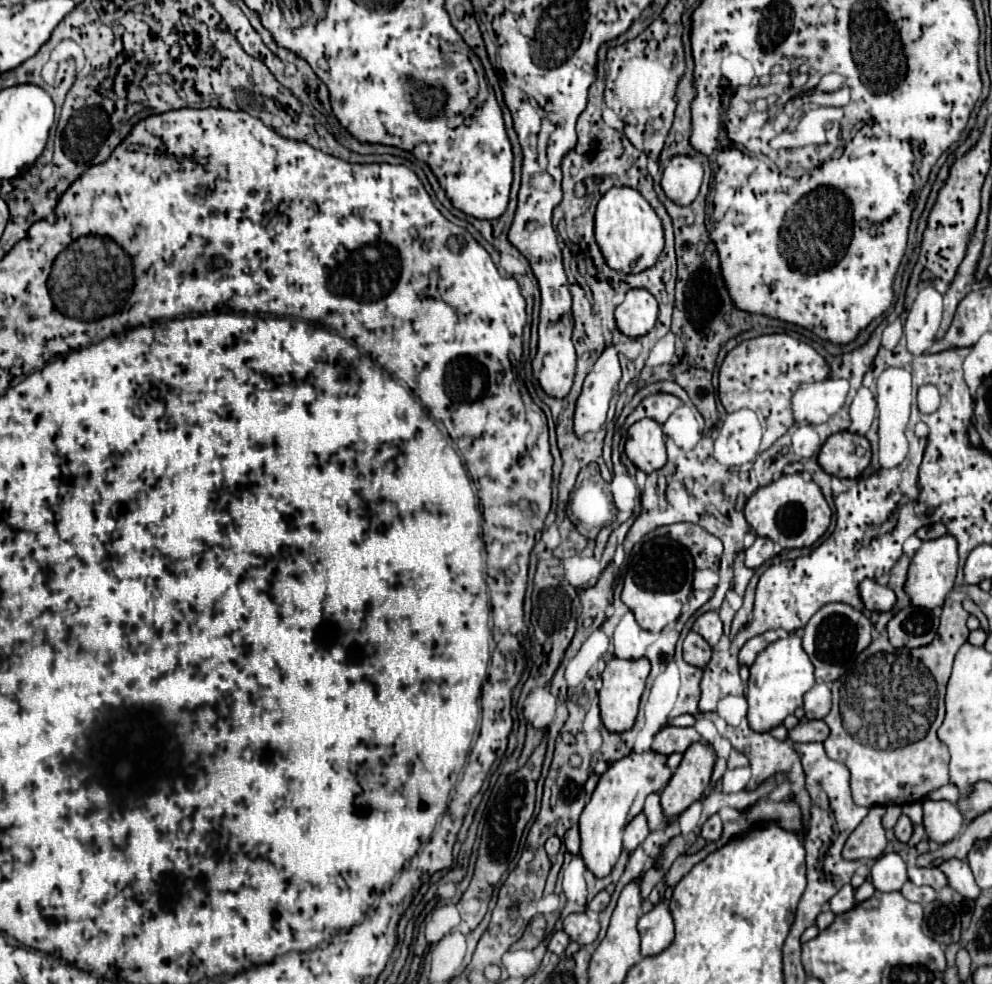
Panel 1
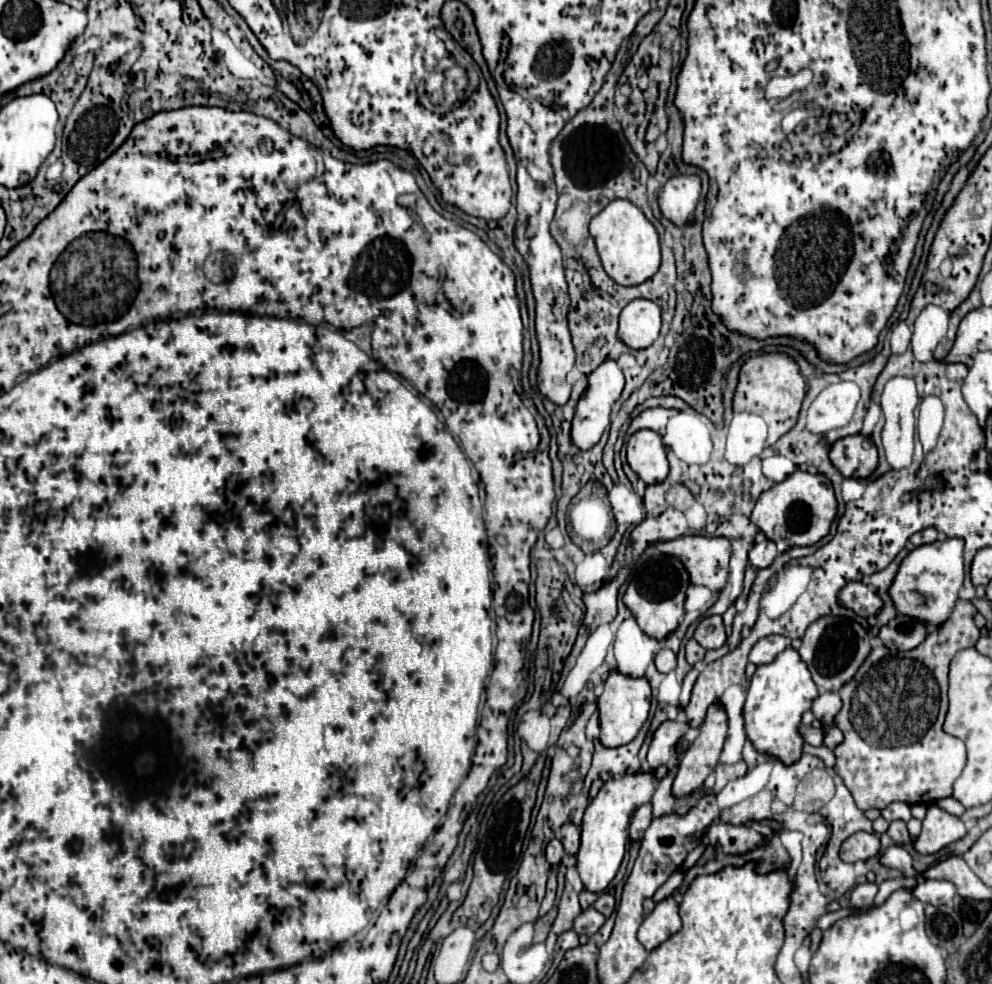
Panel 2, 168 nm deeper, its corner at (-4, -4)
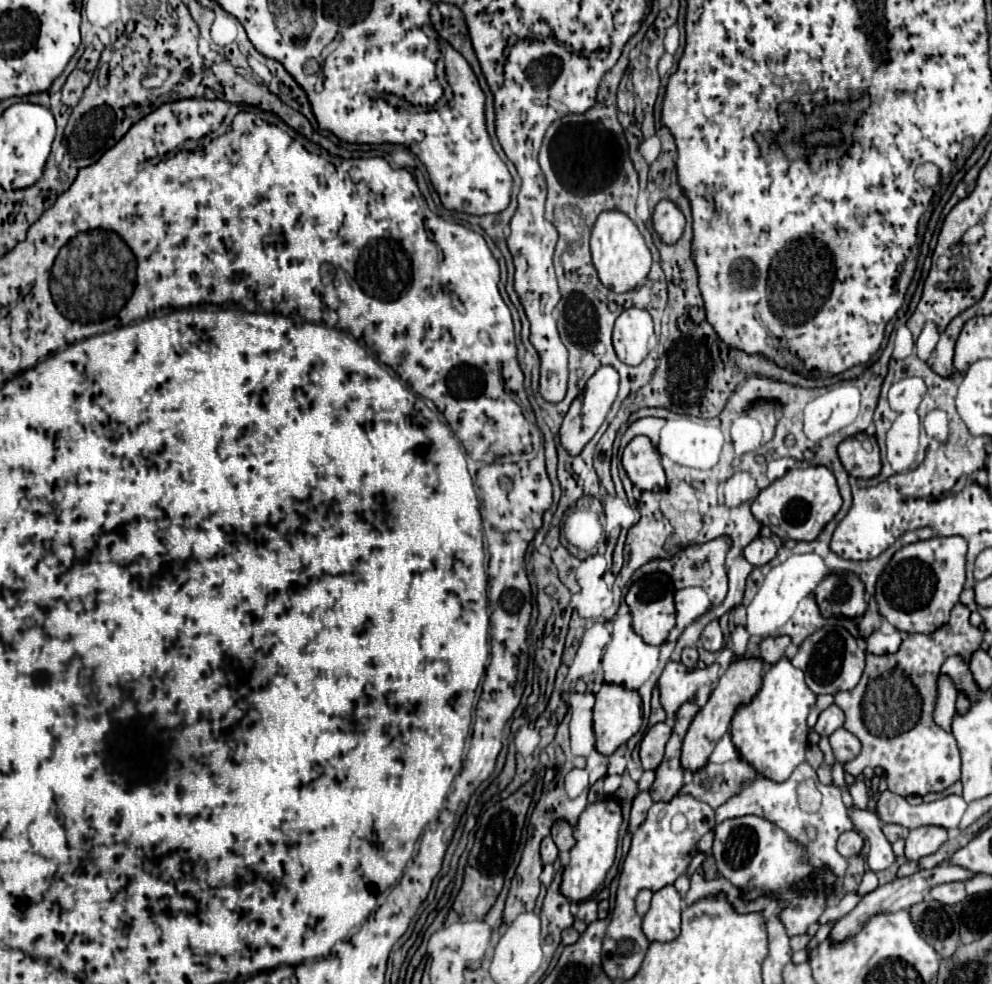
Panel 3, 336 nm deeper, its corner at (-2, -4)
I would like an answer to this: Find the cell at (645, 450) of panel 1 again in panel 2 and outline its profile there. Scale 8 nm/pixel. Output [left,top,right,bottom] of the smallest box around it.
[626,430,668,484]

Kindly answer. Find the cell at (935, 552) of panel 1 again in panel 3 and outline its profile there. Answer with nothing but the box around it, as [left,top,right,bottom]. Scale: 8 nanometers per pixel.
[876,536,967,634]

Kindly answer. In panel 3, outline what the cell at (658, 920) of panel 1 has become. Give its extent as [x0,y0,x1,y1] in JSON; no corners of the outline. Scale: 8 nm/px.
[642,886,682,942]

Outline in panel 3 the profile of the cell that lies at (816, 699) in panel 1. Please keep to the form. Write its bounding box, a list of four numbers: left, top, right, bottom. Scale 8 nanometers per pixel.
[814,704,844,736]

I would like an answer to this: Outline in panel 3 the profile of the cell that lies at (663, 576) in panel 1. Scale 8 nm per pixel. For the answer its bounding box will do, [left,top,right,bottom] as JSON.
[626,572,676,646]

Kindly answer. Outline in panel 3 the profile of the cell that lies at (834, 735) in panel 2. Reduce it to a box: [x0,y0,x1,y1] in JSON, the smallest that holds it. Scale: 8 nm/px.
[830,728,860,764]

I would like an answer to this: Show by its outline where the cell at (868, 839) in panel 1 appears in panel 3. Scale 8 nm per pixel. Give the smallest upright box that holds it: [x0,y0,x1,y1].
[838,830,864,858]

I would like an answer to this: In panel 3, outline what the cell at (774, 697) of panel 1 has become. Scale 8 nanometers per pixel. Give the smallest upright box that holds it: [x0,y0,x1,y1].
[730,658,816,782]

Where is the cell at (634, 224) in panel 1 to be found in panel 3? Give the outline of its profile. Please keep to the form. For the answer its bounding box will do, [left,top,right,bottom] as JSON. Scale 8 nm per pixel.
[590,210,652,292]

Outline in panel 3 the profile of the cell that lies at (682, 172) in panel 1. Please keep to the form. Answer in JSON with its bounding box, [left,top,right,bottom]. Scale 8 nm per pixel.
[654,200,684,244]

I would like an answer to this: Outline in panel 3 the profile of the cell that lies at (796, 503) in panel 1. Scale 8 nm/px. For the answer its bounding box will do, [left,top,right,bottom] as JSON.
[752,466,842,542]

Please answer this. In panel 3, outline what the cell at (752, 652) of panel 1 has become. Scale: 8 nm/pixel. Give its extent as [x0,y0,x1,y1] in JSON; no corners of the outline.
[758,636,790,664]

